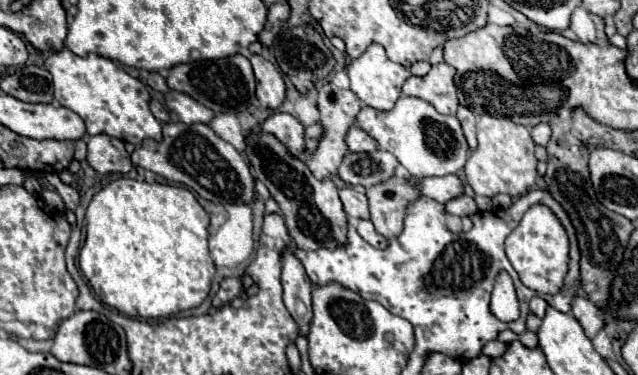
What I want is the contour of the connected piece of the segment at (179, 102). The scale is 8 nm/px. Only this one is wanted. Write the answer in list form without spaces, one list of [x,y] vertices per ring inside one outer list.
[[[170,90],[168,94],[165,94],[165,104],[169,112],[174,112],[184,124],[194,124],[194,122],[208,124],[214,118],[214,112],[210,108],[196,104],[196,100],[192,100],[184,92]]]

